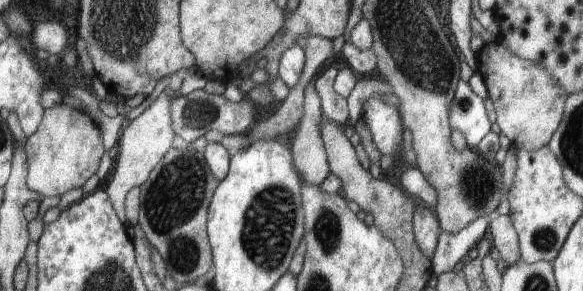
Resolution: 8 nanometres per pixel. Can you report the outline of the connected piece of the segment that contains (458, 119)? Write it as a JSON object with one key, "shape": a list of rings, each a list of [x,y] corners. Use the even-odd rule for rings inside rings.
{"shape":[[[459,79],[449,111],[451,131],[459,131],[465,137],[466,147],[473,151],[477,143],[490,133],[492,124],[487,119],[483,101],[462,79]]]}

